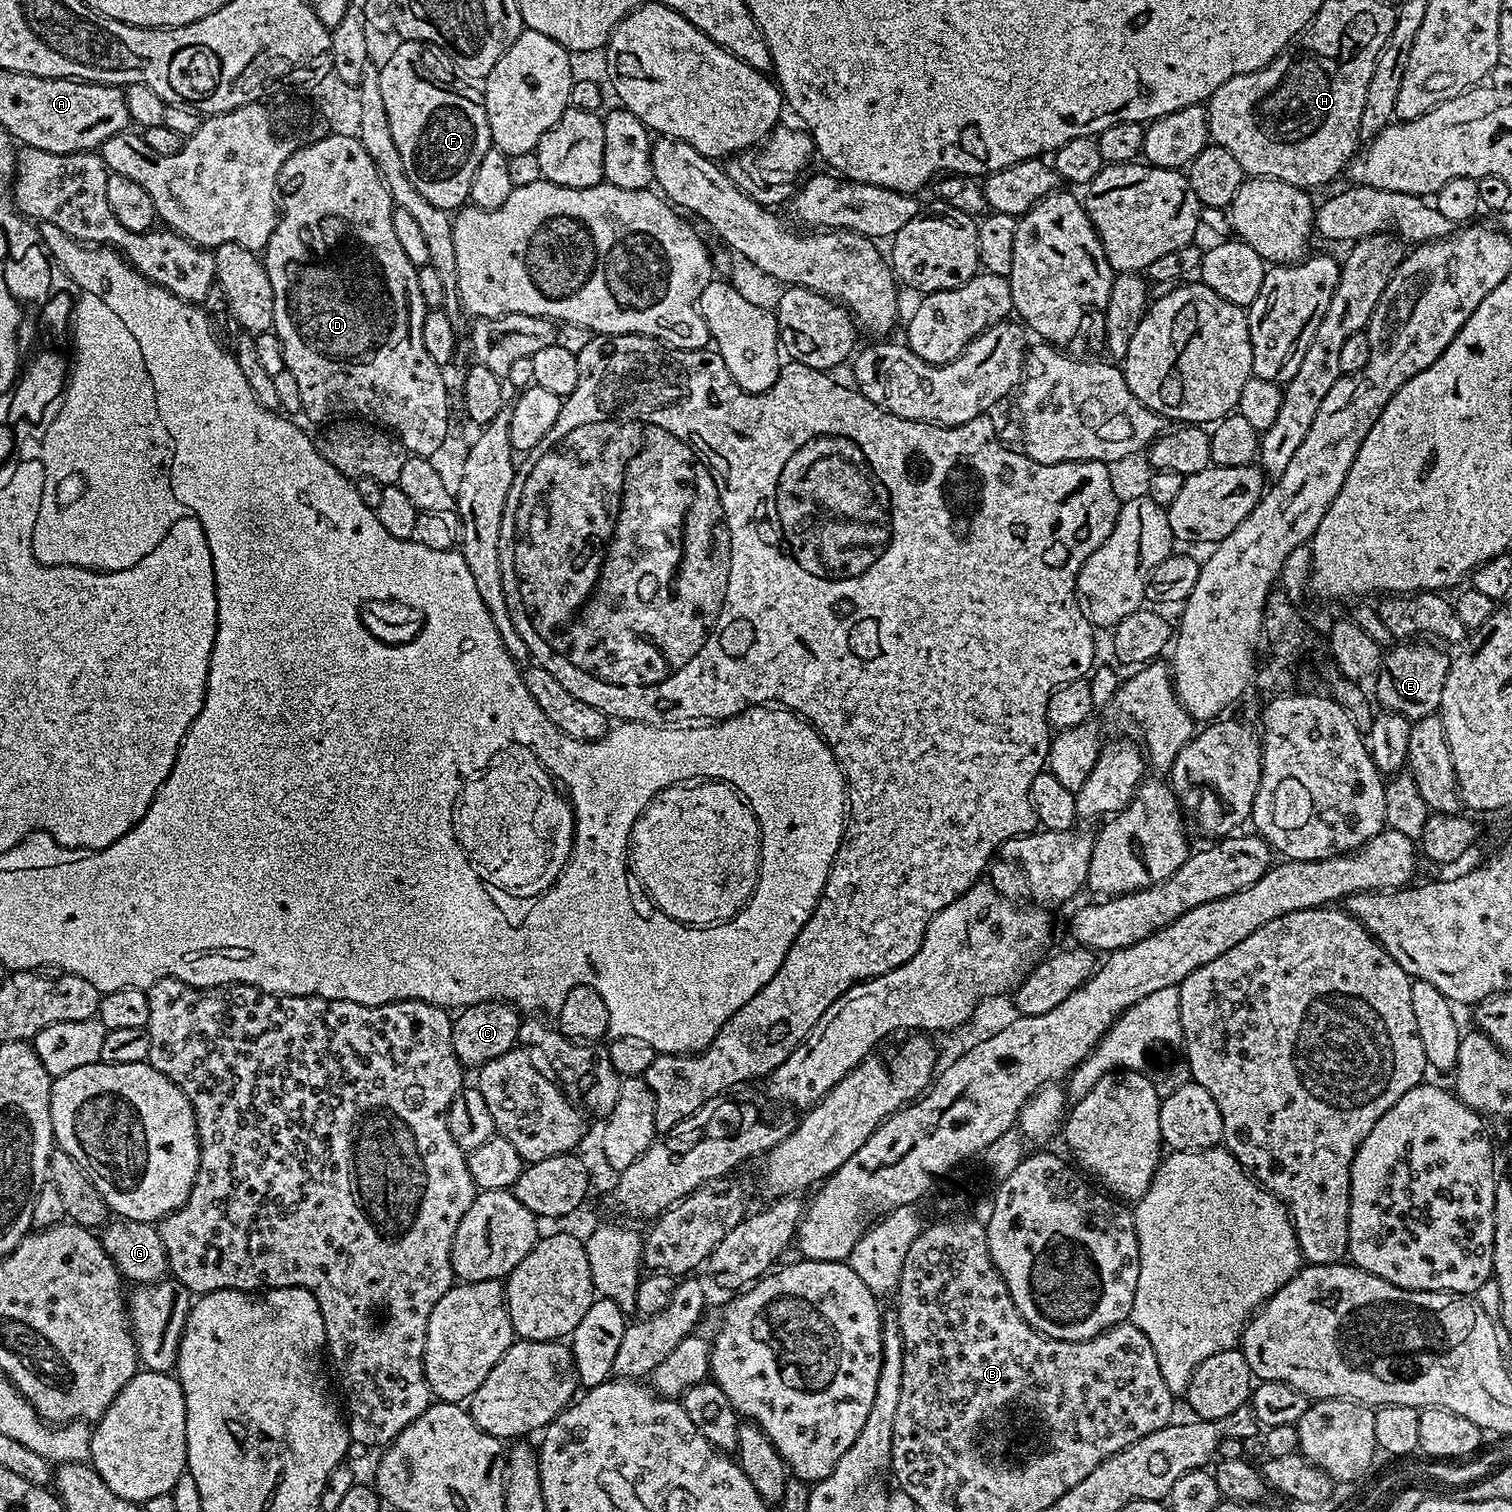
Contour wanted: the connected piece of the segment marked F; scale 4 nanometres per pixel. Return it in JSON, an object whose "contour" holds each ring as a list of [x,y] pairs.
{"contour":[[[404,40],[389,54],[388,61],[379,65],[382,102],[386,105],[386,118],[390,118],[390,134],[394,134],[394,146],[398,146],[402,166],[406,166],[406,178],[410,178],[414,190],[418,190],[418,194],[422,194],[422,198],[434,206],[456,210],[468,200],[470,182],[474,178],[474,170],[478,170],[478,162],[482,162],[489,148],[493,147],[484,94],[471,83],[455,84],[432,72],[420,51],[422,48],[417,41]]]}

